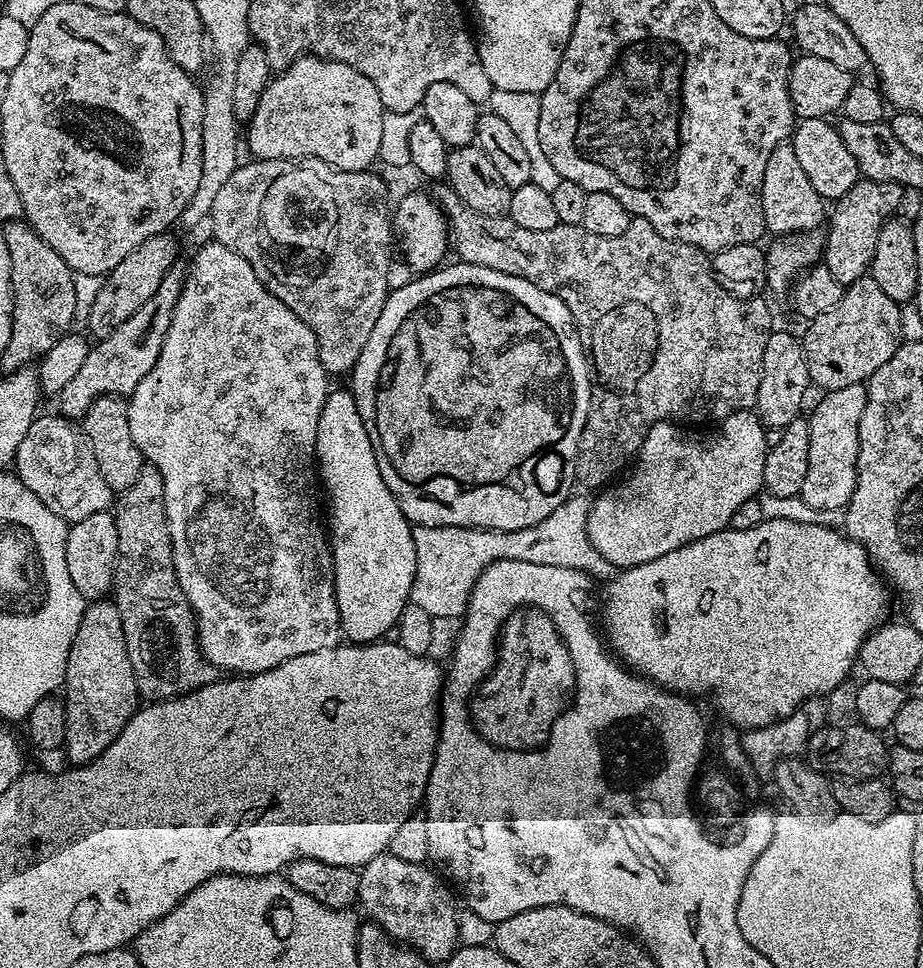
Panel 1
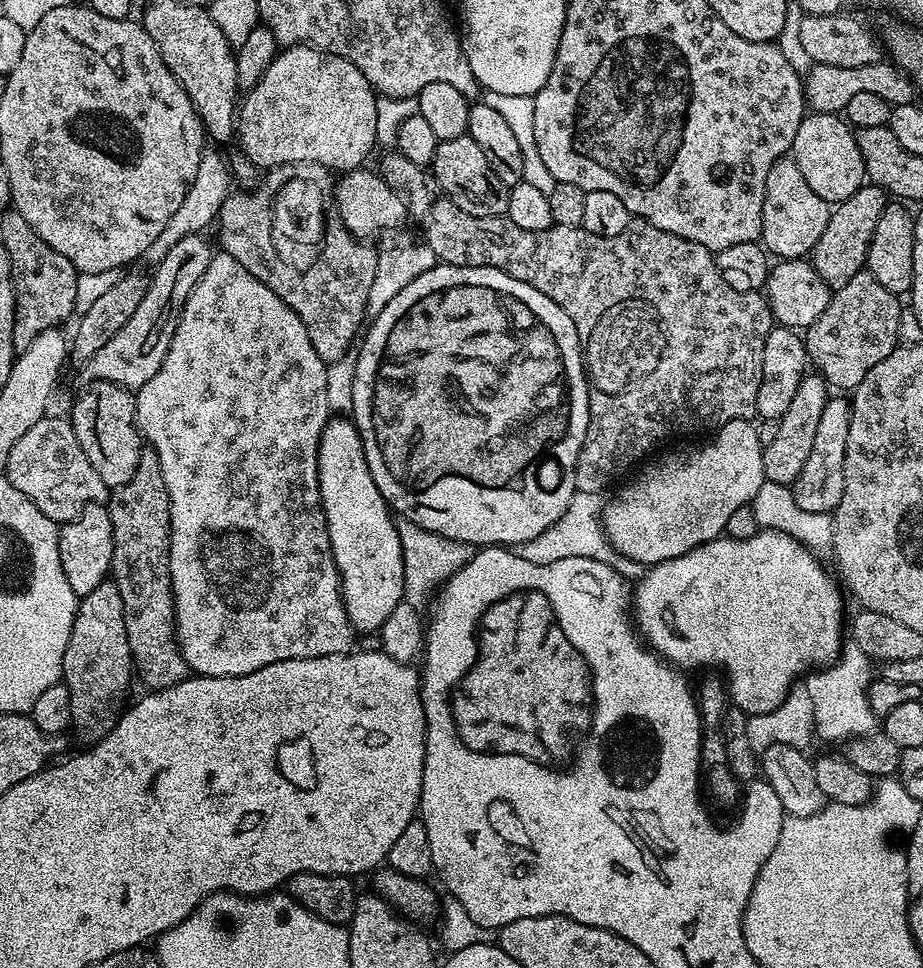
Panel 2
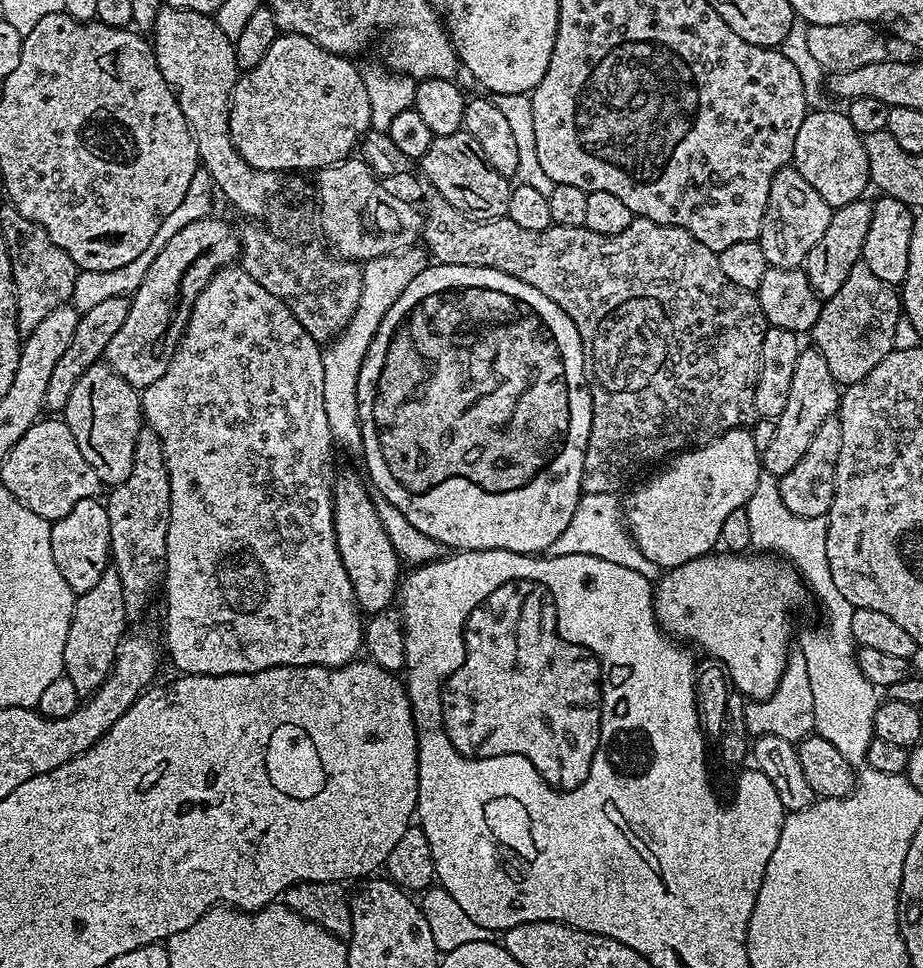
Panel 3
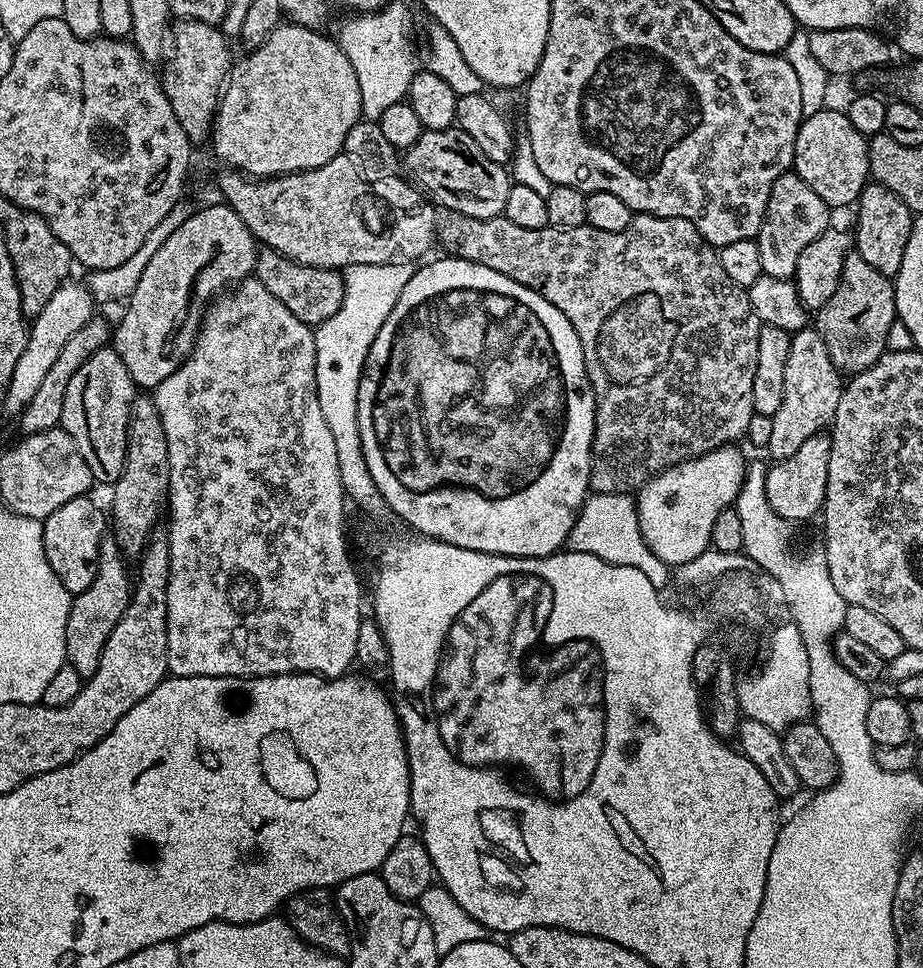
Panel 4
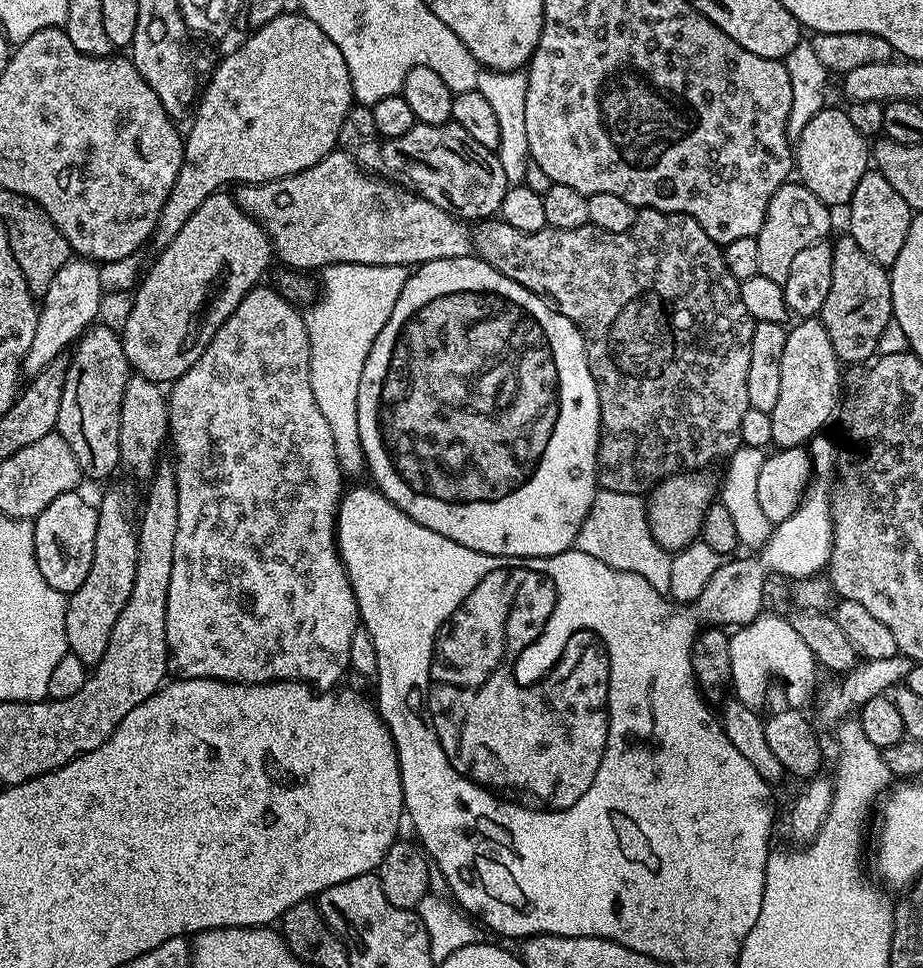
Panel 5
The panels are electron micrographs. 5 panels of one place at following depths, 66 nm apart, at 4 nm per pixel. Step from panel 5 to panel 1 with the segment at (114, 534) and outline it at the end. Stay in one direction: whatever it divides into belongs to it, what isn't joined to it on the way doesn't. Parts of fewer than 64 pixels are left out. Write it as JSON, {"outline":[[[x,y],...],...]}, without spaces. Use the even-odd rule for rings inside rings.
{"outline":[[[111,599],[94,600],[85,607],[66,658],[62,699],[66,714],[62,748],[68,751],[73,765],[89,764],[101,756],[141,707],[142,697],[136,690],[126,638],[122,634],[122,618]]]}

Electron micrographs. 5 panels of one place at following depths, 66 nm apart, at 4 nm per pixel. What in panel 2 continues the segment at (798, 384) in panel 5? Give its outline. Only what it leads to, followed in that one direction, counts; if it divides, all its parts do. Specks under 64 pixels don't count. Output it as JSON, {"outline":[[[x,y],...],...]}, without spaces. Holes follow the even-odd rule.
{"outline":[[[819,374],[804,375],[789,409],[779,420],[778,435],[774,437],[774,443],[764,448],[762,470],[765,480],[789,486],[795,484],[798,474],[802,474],[802,466],[806,466],[806,458],[810,458],[810,450],[814,447],[814,433],[818,430],[818,421],[822,418],[822,410],[829,398],[829,385],[824,383]]]}

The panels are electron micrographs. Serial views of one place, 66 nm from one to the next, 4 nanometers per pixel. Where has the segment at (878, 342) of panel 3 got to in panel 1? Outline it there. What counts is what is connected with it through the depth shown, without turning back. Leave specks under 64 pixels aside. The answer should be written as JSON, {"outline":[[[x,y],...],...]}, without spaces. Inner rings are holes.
{"outline":[[[871,274],[847,285],[842,298],[838,298],[838,306],[818,314],[807,327],[808,333],[802,336],[806,366],[812,384],[824,392],[864,384],[902,343],[900,305],[890,299],[878,282],[874,282]]]}

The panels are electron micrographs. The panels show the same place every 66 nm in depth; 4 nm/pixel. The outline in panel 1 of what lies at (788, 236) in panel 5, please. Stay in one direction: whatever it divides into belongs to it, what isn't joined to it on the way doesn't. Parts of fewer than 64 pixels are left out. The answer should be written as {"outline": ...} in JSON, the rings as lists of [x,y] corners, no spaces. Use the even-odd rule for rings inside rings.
{"outline":[[[791,142],[778,145],[770,154],[770,162],[766,162],[766,174],[762,174],[762,214],[765,229],[769,233],[773,232],[771,235],[776,238],[789,236],[795,232],[810,232],[819,229],[825,223],[826,201],[818,194],[818,190],[814,190],[814,186],[810,186],[810,178],[806,178],[798,157],[794,155],[794,146]]]}

